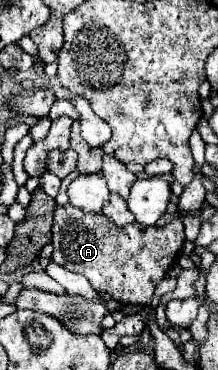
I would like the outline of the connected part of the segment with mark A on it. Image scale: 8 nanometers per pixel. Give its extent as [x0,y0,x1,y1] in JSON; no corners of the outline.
[52,206,186,306]

